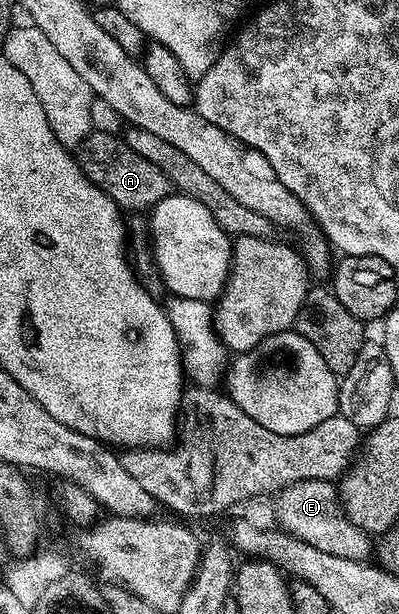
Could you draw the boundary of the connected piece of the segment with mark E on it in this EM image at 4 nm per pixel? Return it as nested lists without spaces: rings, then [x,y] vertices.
[[[303,480],[280,491],[272,499],[276,525],[285,533],[319,548],[319,552],[328,552],[331,556],[343,556],[343,560],[364,562],[374,553],[375,542],[364,534],[345,514],[341,506],[339,490],[333,482],[323,480]]]

